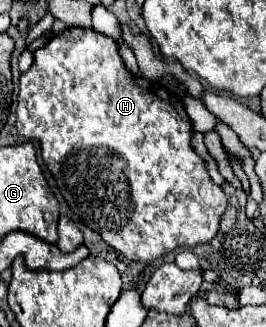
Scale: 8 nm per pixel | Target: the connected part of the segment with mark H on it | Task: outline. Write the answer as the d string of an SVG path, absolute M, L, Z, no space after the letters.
M65 29L63 33L51 37L41 49L35 51L35 61L31 65L31 69L27 73L21 75L19 79L19 105L17 105L17 131L23 133L29 139L37 139L41 143L41 157L45 161L45 167L51 171L51 175L57 181L57 187L61 191L61 195L65 197L67 205L71 207L71 211L89 227L89 229L97 229L97 233L103 237L103 241L107 245L111 245L117 253L125 255L129 261L139 261L139 263L151 263L167 253L171 253L177 247L193 247L193 245L201 245L211 241L217 235L219 229L219 219L227 207L227 199L225 193L221 191L219 185L215 185L207 171L205 171L205 163L203 159L193 151L191 147L191 121L185 113L185 107L181 103L181 99L173 93L167 91L167 87L163 87L161 83L153 83L141 77L131 75L119 53L117 53L117 43L107 37L107 35L99 35L93 29Z

